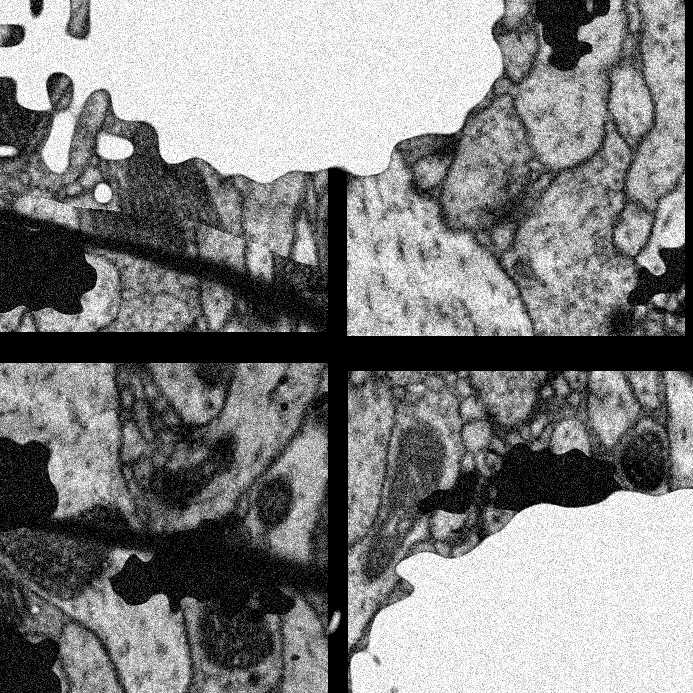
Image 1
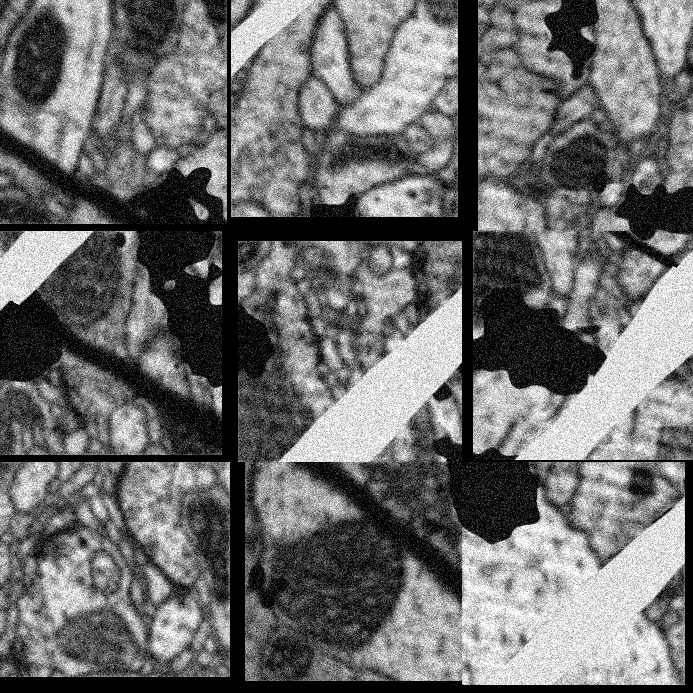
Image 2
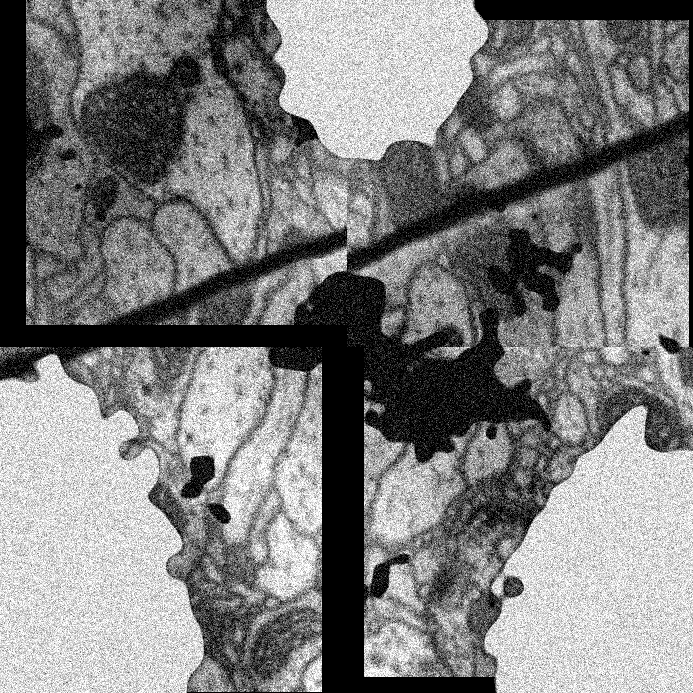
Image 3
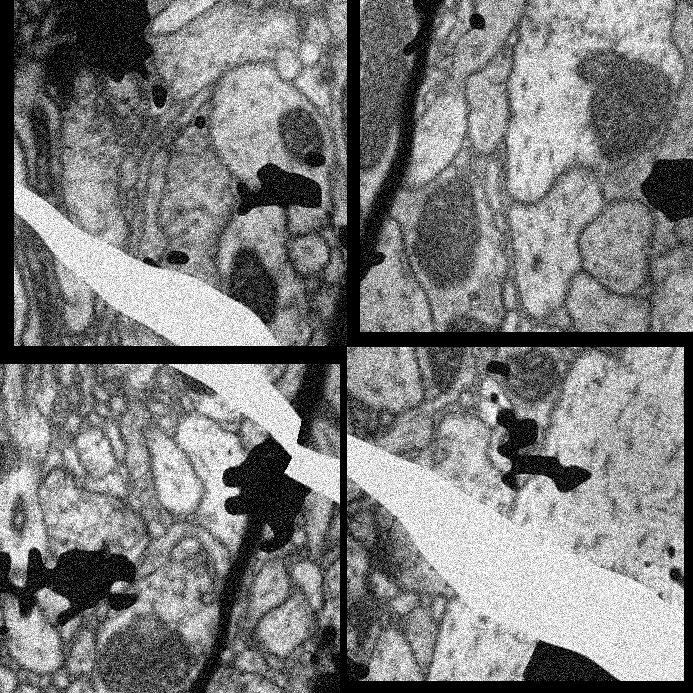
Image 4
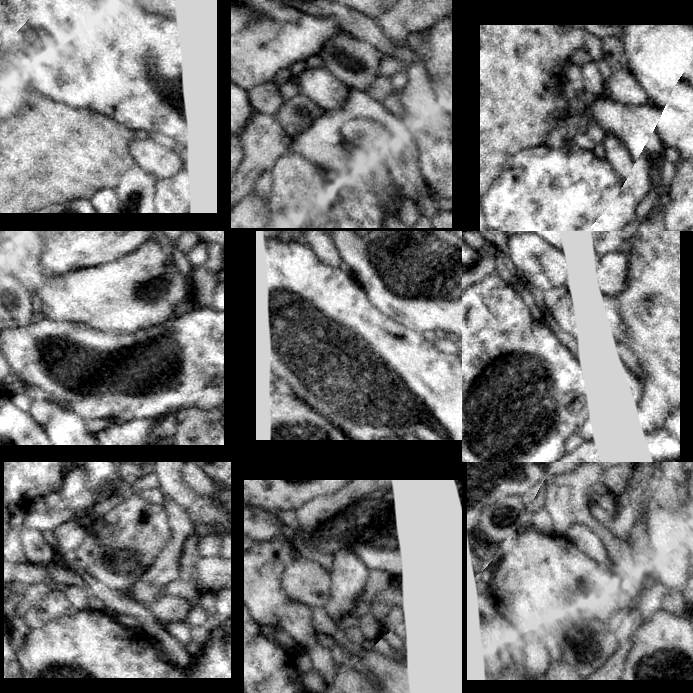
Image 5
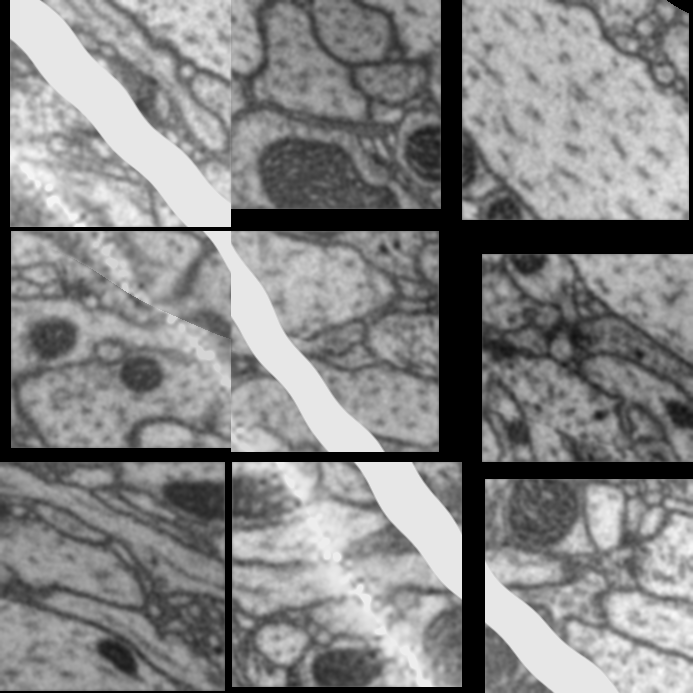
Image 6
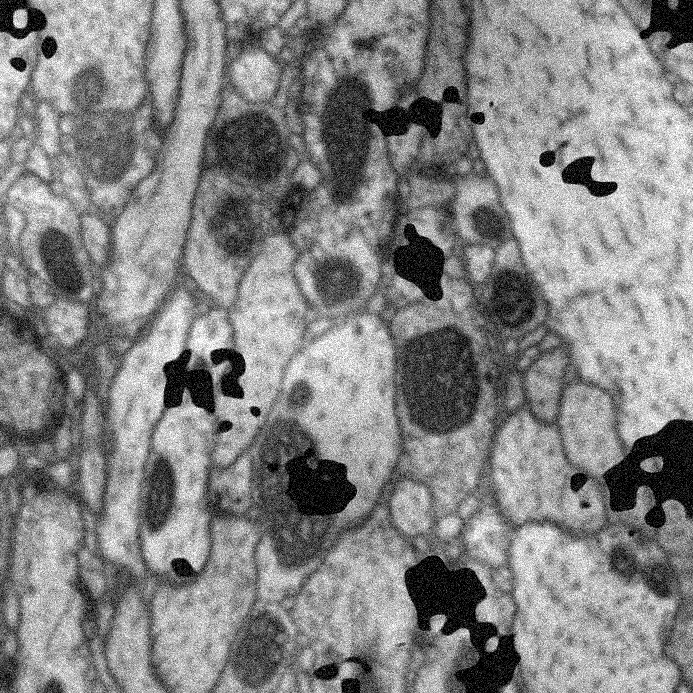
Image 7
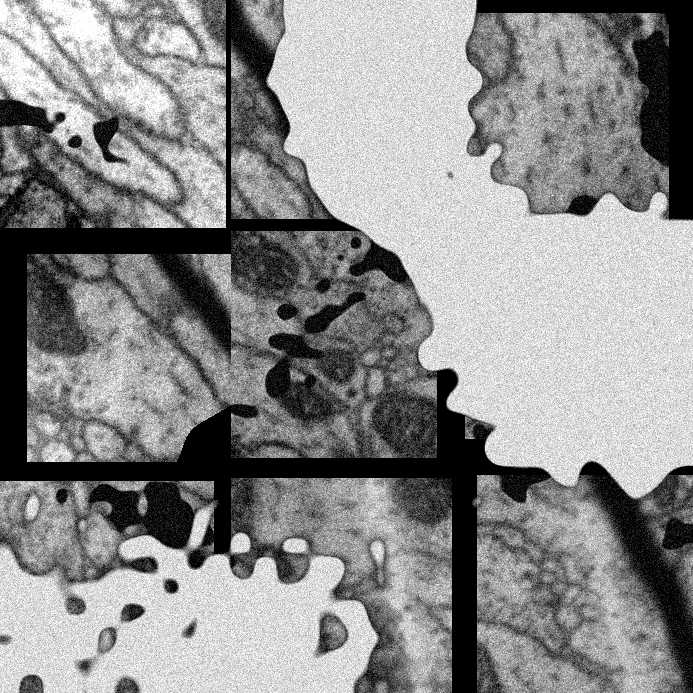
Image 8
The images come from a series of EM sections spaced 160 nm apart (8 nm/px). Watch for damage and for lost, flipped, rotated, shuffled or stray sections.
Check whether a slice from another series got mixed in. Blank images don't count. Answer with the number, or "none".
5

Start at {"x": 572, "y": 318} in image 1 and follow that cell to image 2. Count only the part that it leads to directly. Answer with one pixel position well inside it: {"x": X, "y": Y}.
{"x": 257, "y": 155}

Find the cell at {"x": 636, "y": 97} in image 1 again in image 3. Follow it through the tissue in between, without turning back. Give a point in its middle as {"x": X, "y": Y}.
{"x": 294, "y": 568}

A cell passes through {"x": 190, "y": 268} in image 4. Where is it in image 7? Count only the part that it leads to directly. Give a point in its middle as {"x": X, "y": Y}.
{"x": 95, "y": 237}

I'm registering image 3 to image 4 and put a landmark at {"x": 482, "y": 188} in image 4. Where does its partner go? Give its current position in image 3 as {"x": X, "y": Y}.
{"x": 279, "y": 203}

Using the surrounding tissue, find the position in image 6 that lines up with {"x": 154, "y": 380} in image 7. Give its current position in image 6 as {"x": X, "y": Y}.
{"x": 254, "y": 543}

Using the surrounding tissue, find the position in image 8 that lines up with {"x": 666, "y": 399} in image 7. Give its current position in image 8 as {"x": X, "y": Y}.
{"x": 548, "y": 147}

